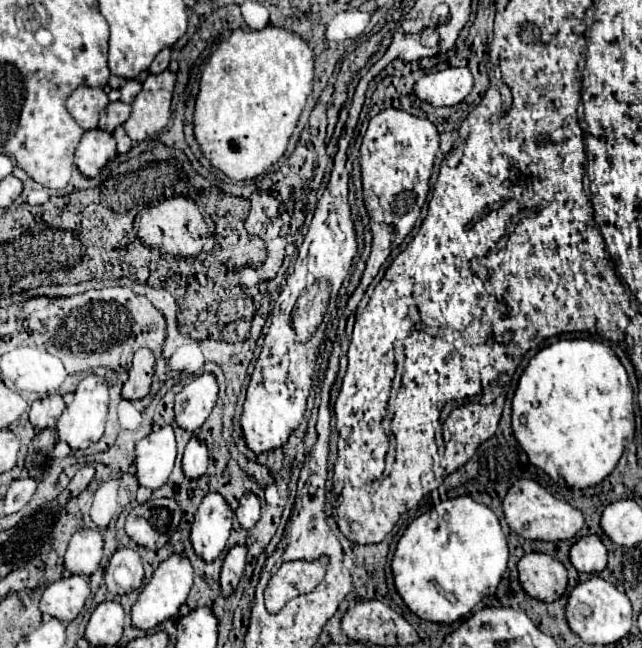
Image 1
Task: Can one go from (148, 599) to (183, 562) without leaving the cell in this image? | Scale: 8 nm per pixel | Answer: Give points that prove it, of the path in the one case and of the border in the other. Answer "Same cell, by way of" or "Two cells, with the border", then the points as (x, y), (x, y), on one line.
Same cell, by way of (167, 582)

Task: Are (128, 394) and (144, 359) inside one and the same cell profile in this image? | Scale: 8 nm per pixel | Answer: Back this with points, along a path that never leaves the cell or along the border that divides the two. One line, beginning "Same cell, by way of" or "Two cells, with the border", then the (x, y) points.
Same cell, by way of (137, 377)

